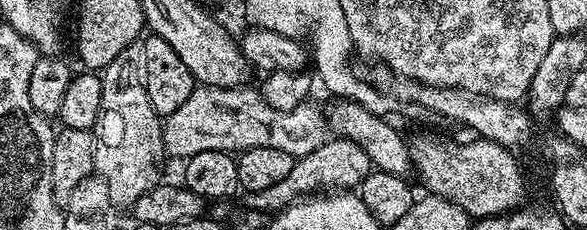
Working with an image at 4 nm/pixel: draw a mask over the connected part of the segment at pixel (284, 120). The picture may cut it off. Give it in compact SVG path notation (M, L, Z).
M199 85L189 96L187 102L180 106L179 110L165 117L163 121L162 137L165 140L165 148L169 157L187 160L204 150L220 150L231 154L246 151L249 148L260 146L271 147L274 150L283 150L286 154L292 154L295 159L307 156L316 150L328 138L328 118L320 109L303 102L293 111L276 110L268 105L259 89L252 86L241 88L218 88Z

